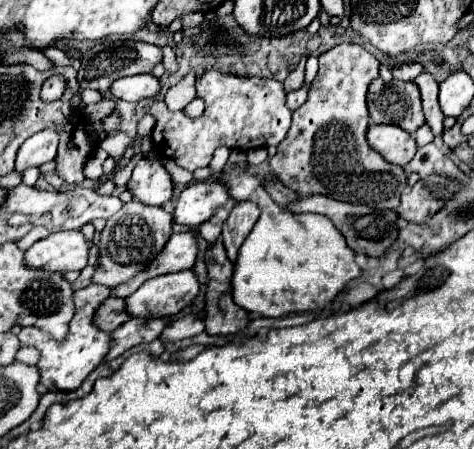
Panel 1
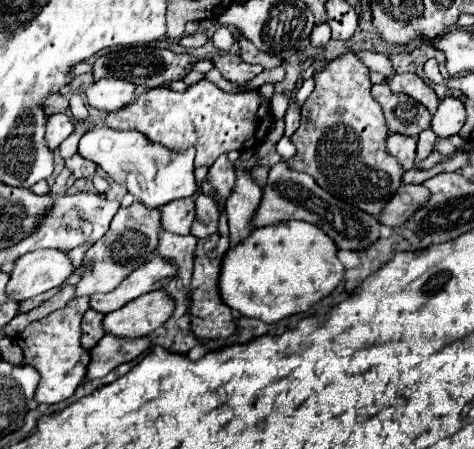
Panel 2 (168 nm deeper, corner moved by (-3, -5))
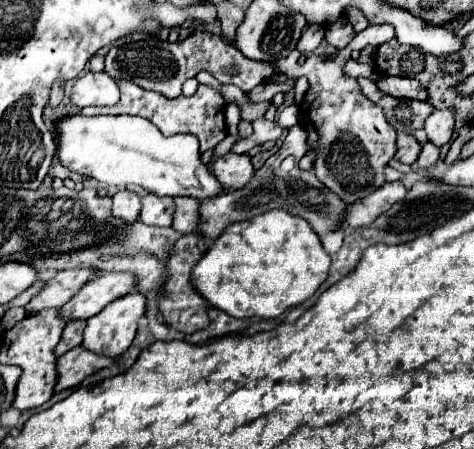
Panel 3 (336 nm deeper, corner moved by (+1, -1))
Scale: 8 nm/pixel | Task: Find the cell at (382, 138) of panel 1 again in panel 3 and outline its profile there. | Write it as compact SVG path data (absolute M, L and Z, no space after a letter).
M400 133L400 135L398 135L398 139L396 139L396 145L398 145L396 159L398 159L400 163L412 165L412 163L418 159L418 153L420 153L420 143L418 143L412 135Z

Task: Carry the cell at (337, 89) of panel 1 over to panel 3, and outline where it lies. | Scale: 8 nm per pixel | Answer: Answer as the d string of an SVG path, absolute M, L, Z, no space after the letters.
M340 49L334 61L312 55L302 65L302 73L310 81L310 89L300 103L298 121L308 133L308 147L316 155L312 173L344 203L368 197L386 183L384 169L396 153L396 131L386 121L382 109L372 105L356 85L354 77L344 73L350 49Z

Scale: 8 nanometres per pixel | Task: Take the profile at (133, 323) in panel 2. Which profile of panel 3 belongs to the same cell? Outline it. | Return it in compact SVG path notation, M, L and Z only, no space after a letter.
M128 293L120 301L112 301L112 305L106 305L96 317L88 319L82 345L100 355L108 355L108 357L122 355L136 337L138 321L144 317L144 309L146 309L146 301L142 293Z

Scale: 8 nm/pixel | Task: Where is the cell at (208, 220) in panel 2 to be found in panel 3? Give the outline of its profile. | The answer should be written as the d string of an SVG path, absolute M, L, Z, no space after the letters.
M176 197L176 211L174 211L174 229L180 233L192 233L198 229L200 215L198 215L198 201L192 201L190 197Z

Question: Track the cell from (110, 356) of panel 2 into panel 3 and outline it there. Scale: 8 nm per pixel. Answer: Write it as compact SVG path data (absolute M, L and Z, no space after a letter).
M82 345L76 347L76 349L70 349L62 357L58 357L58 375L60 377L58 377L58 383L56 383L56 391L76 387L86 377L90 377L92 373L96 373L104 367L110 367L112 363L116 363L116 359L96 355Z

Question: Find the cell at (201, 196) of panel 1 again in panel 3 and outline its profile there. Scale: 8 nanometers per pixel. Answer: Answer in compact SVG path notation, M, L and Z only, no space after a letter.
M148 193L142 197L140 221L146 225L156 225L156 227L172 227L174 209L176 205L172 197L158 197Z

